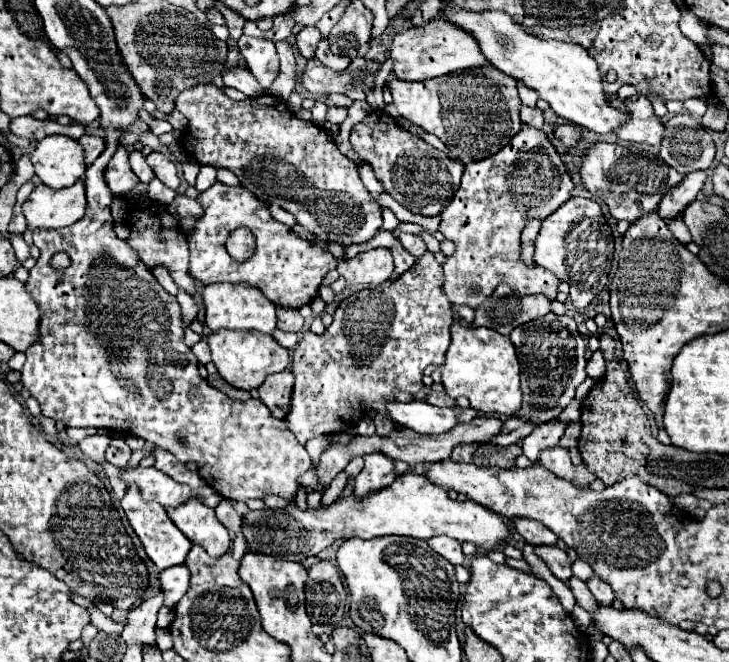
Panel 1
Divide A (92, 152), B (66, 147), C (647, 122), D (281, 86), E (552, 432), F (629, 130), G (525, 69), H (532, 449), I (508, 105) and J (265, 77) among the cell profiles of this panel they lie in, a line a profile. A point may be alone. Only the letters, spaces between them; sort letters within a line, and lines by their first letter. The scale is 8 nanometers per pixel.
A
B
C F
D
E H
G
I
J

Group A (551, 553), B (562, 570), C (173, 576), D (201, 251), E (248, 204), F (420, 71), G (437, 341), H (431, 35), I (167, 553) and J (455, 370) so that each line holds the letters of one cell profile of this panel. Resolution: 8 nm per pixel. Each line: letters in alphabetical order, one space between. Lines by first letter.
A B
C
D E
F H
G
I
J

